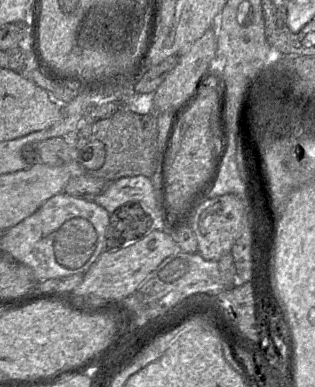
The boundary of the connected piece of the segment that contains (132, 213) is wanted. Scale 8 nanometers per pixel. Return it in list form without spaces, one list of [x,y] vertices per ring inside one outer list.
[[[128,202],[110,214],[106,249],[118,250],[151,231],[151,219],[138,202]]]

